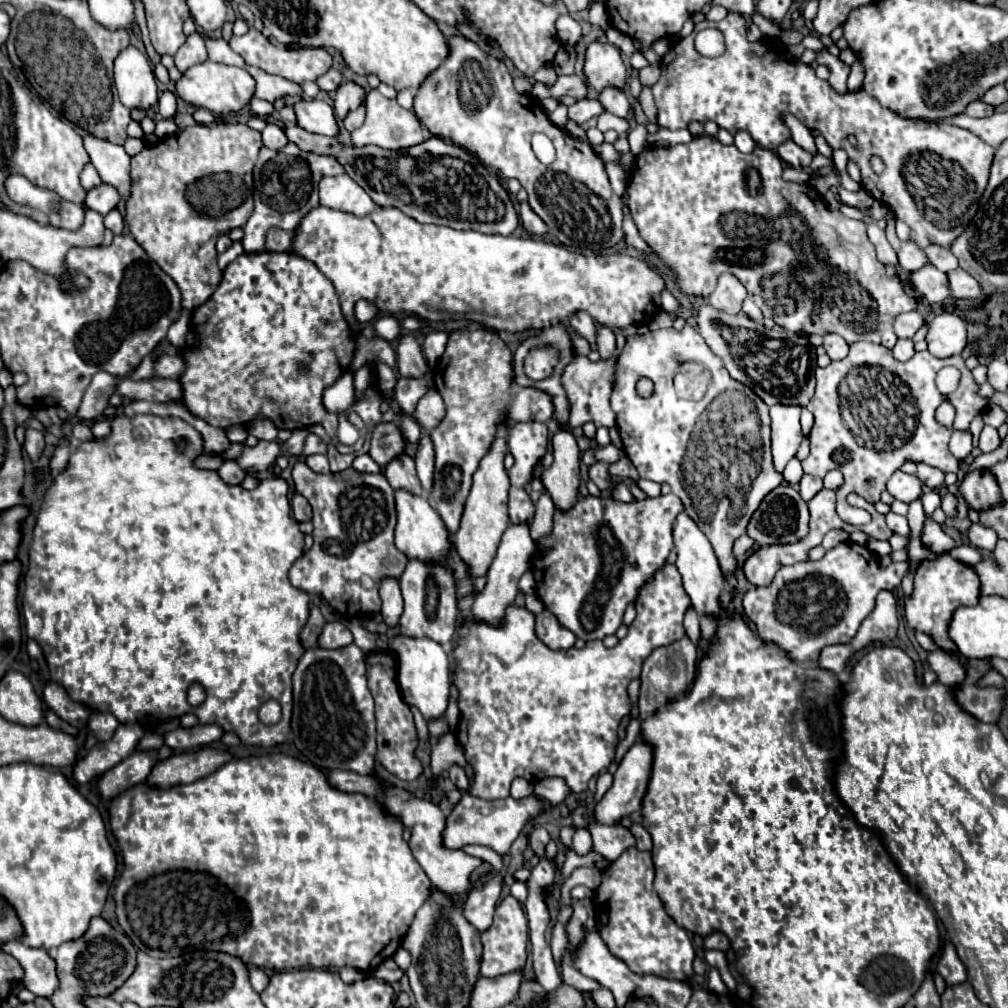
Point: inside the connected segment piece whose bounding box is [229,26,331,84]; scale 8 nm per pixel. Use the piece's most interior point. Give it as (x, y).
(295, 63)

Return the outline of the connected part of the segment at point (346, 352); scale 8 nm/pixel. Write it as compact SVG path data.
M243 252L223 270L223 280L213 296L193 310L191 330L197 334L197 344L185 346L179 354L185 362L185 372L179 378L183 404L191 414L223 430L229 426L247 428L259 416L269 418L277 428L285 430L323 424L339 452L349 454L361 450L367 438L367 426L359 414L353 412L353 418L347 418L357 426L359 440L353 446L345 446L337 440L339 414L329 412L323 406L323 390L335 384L335 380L351 366L351 358L355 354L355 332L341 314L333 282L311 260L293 252Z

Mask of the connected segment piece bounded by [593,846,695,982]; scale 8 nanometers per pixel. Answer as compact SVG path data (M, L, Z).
M635 846L627 848L601 872L601 884L593 896L599 934L609 952L623 960L631 972L685 982L693 974L695 950L689 934L665 914L663 904L653 890L653 876L651 852L641 852Z

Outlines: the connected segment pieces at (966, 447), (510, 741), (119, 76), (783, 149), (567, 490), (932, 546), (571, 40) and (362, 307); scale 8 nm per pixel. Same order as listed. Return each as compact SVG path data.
M965 430L965 432L953 432L951 436L951 442L949 442L949 450L951 454L957 458L957 460L963 460L971 454L971 434Z
M665 562L639 590L635 602L637 616L629 626L629 634L615 648L605 648L603 642L587 642L581 650L549 650L535 636L535 616L527 608L519 606L507 608L507 620L499 628L467 620L457 630L457 646L451 652L451 668L453 682L459 688L461 710L461 720L455 734L475 770L471 794L485 800L507 798L511 782L519 776L533 784L543 778L557 776L567 782L571 792L585 792L591 776L599 774L613 762L615 748L619 744L617 726L621 718L631 712L631 700L627 696L629 682L639 678L639 670L651 650L685 636L683 616L689 606L691 600L683 590L683 580L677 566Z
M129 46L119 54L119 58L115 60L113 80L119 100L129 110L149 110L153 104L157 104L157 80L153 76L147 56L141 54L137 48Z
M793 140L783 142L777 148L777 154L779 154L779 158L783 162L787 162L793 168L807 168L811 164L811 160L813 160L813 156L807 150L803 150L801 146L797 146Z
M559 430L553 436L553 464L543 468L541 482L547 488L557 510L571 510L579 498L579 448L569 430Z
M927 518L925 532L923 532L923 546L927 546L927 550L935 550L935 554L943 554L943 552L953 550L957 542L951 536L947 536L937 522Z
M569 14L559 16L557 18L557 34L559 34L563 44L575 46L579 42L579 38L581 38L581 26Z
M359 300L359 302L355 304L355 316L357 316L357 320L363 322L363 324L369 322L369 320L373 320L377 314L379 314L379 308L377 308L373 302Z

